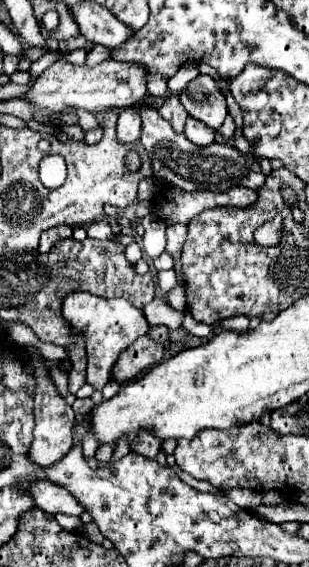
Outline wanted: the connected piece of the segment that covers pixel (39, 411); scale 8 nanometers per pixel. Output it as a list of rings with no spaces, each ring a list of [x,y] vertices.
[[[40,367],[40,371],[36,371],[36,381],[38,381],[38,389],[36,389],[36,397],[34,397],[36,427],[34,427],[34,441],[32,441],[28,457],[32,459],[32,463],[36,463],[40,467],[50,467],[52,463],[60,461],[72,449],[74,411],[70,405],[64,403],[64,399],[60,395],[56,395],[56,387],[48,379],[44,367]]]

